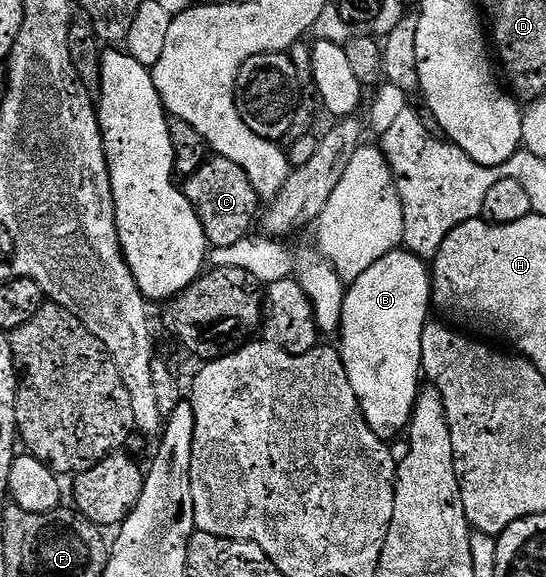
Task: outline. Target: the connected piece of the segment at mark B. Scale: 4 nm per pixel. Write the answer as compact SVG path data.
M404 248L383 255L379 263L367 267L367 271L363 271L363 275L359 275L359 279L355 279L346 288L339 330L339 352L347 371L347 379L351 379L351 387L355 387L355 399L359 399L359 407L371 431L383 439L390 439L396 433L404 434L413 417L413 404L423 385L421 344L423 331L431 317L429 309L431 310L430 266Z

